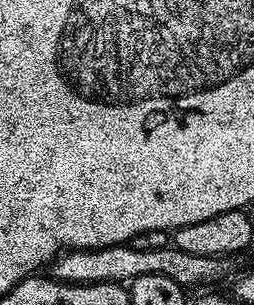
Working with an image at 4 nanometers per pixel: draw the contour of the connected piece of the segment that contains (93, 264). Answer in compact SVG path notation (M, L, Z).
M131 244L106 246L100 250L67 251L57 256L50 265L53 278L66 283L131 283L138 276L160 275L170 277L176 284L190 289L192 285L222 278L228 271L225 258L210 258L185 253L174 245L156 250L136 250Z

